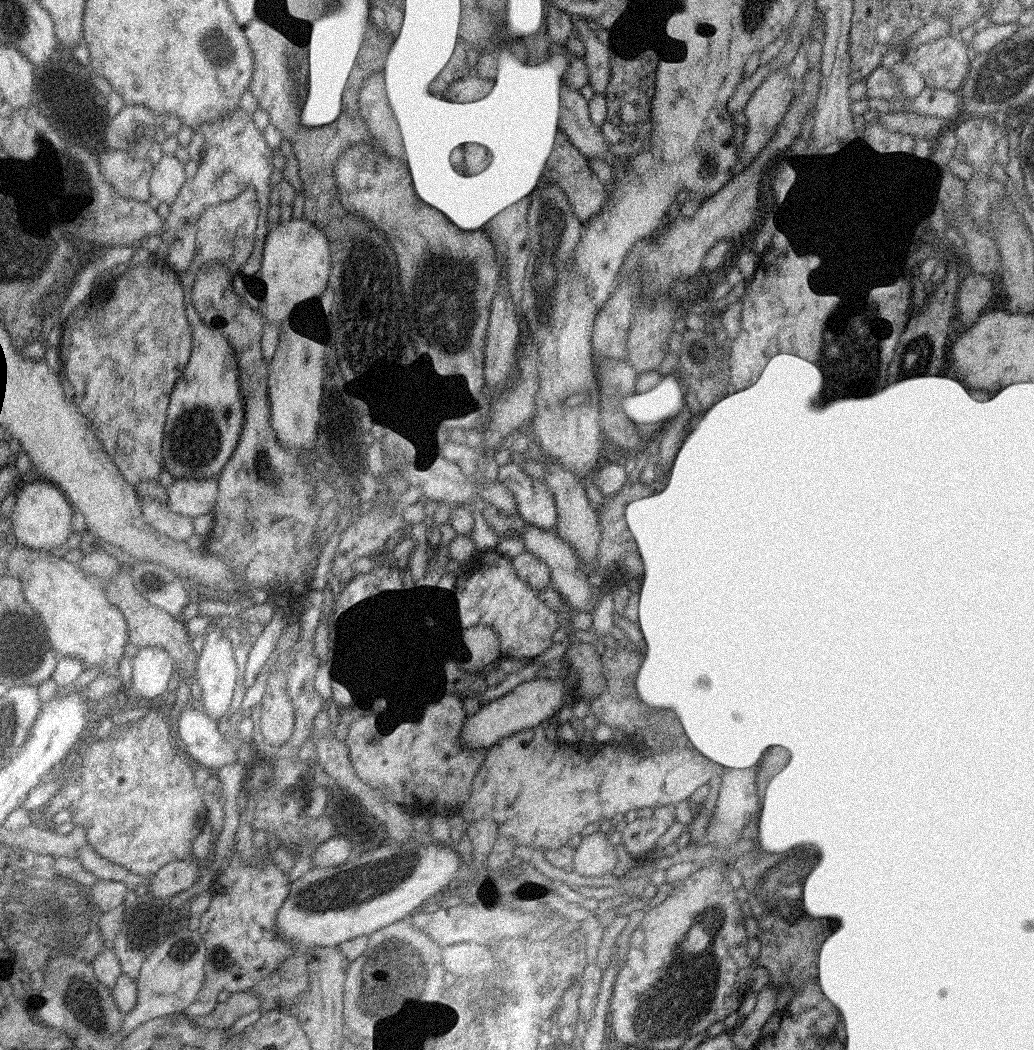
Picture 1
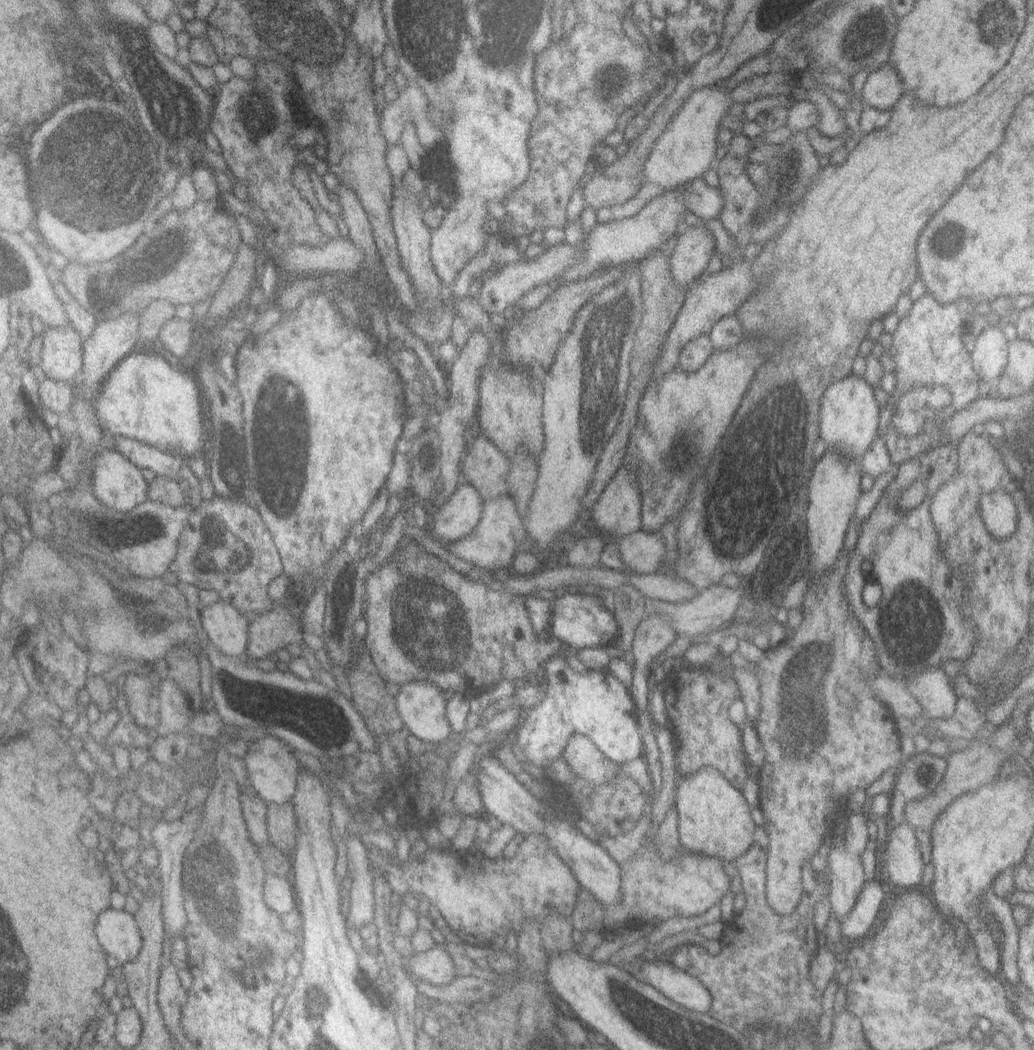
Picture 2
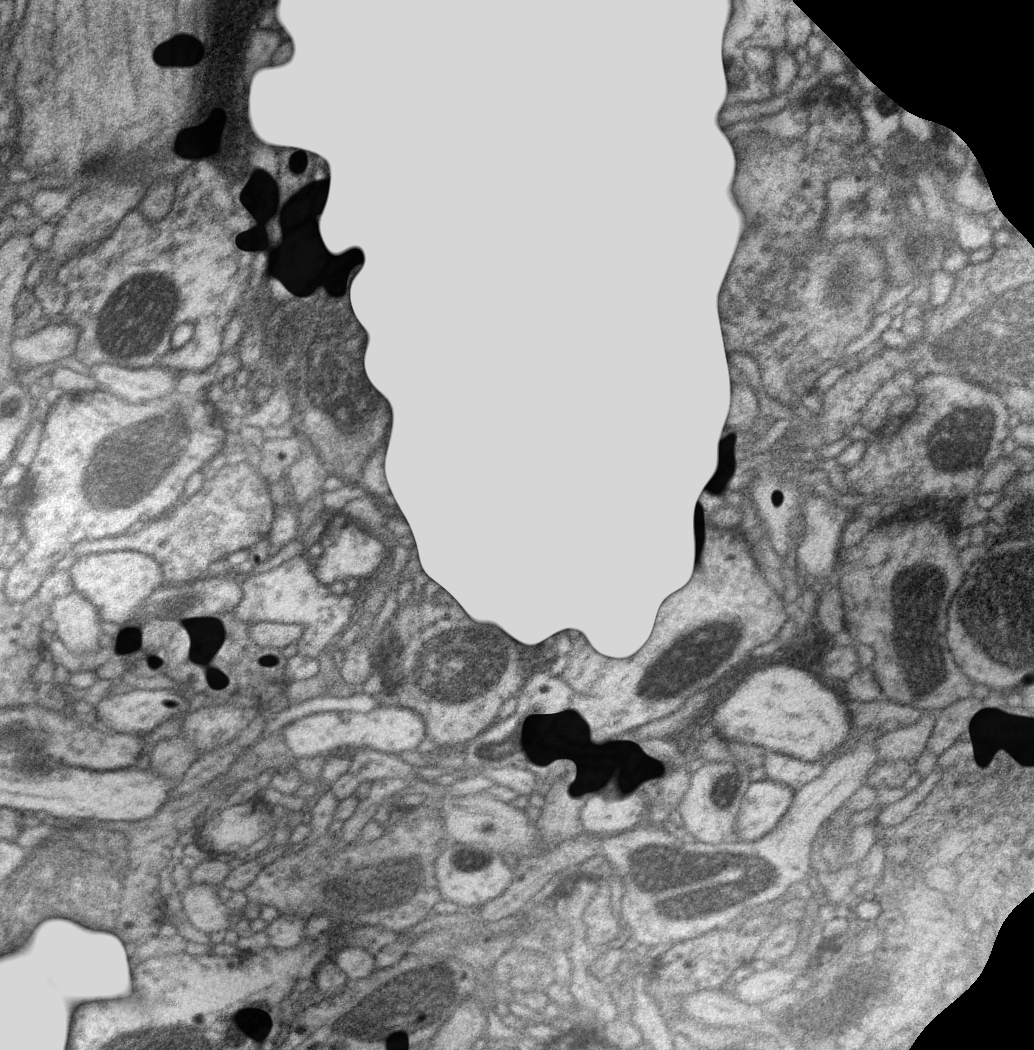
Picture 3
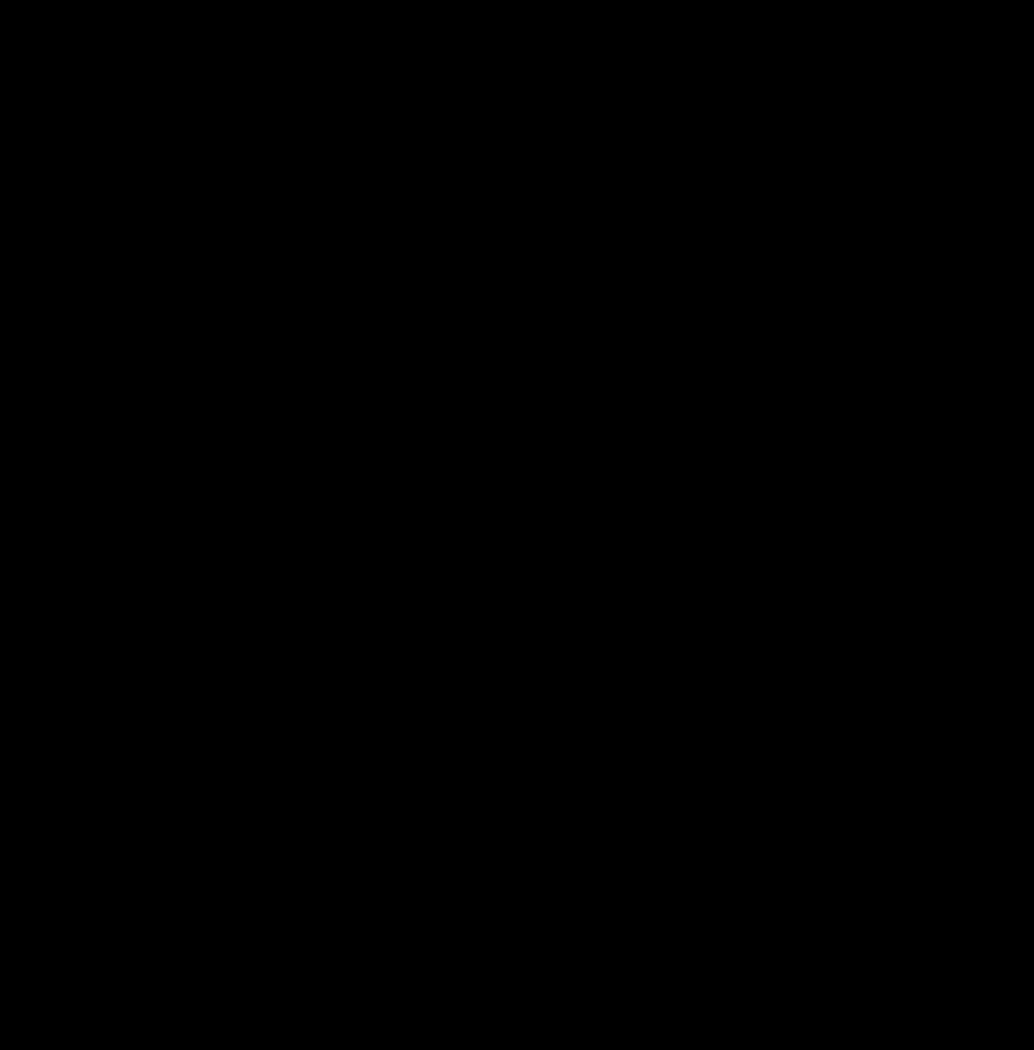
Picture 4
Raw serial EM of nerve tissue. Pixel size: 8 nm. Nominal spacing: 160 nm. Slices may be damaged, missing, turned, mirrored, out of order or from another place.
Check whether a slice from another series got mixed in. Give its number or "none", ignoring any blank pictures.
none

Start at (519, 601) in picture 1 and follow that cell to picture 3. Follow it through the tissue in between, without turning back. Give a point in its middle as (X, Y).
(291, 593)

